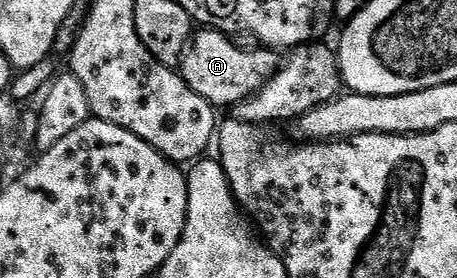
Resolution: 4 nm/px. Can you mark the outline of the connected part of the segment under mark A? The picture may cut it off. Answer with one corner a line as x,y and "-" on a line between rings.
200,28
192,35
184,57
180,59
178,73
214,108
231,108
237,103
256,94
270,76
280,69
281,55
272,48
256,48
260,50
243,50
235,46
233,39
222,30

